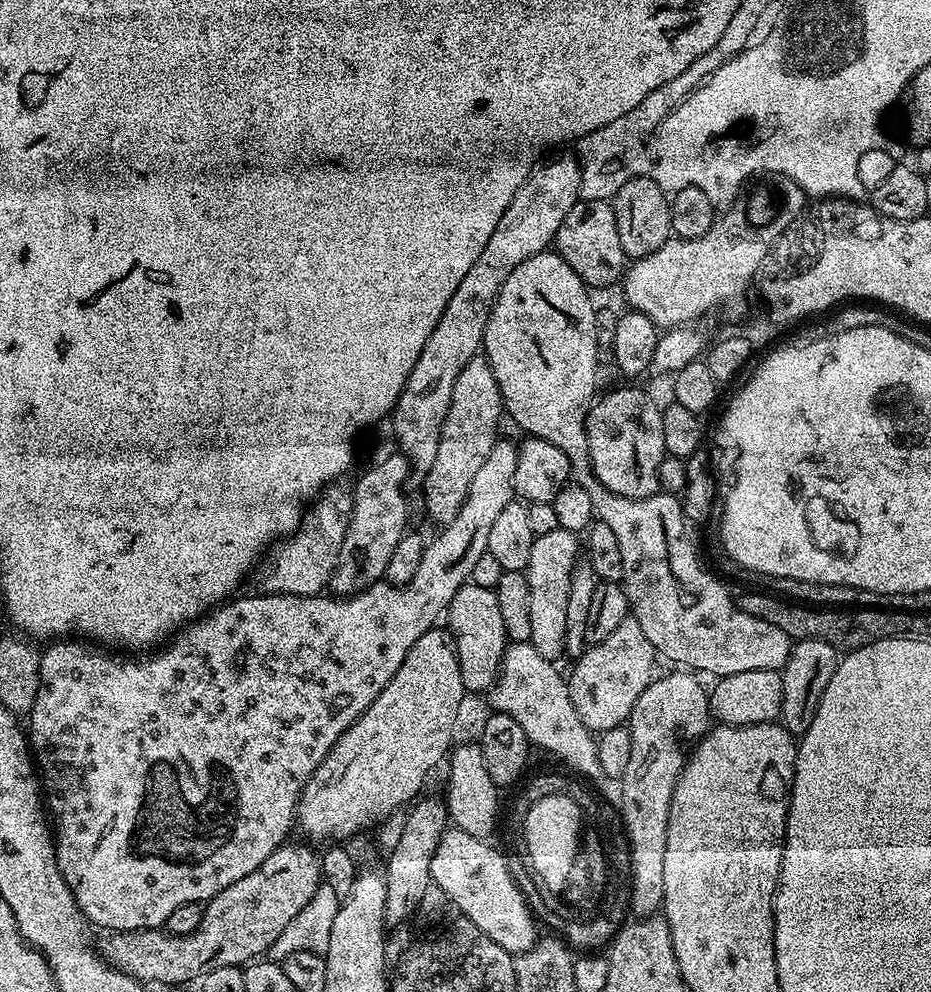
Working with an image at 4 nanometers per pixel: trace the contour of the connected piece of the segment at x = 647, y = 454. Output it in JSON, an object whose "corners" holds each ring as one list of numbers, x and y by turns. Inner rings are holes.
{"corners":[[616,388,599,397,588,411,588,457,592,459,592,473,610,490,631,500,645,500,660,492,658,466,666,455,662,434,662,408,640,388]]}

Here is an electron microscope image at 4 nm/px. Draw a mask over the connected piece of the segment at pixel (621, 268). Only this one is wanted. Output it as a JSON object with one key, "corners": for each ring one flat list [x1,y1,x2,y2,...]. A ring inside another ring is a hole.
{"corners":[[577,200,576,205,562,218,554,241,555,251,582,278,589,289,608,288,619,281,626,271,626,257,618,238,615,207,607,200]]}

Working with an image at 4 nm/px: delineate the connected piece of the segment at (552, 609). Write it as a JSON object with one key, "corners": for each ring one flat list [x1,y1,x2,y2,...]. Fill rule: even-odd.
{"corners":[[559,527,537,536,534,546,530,546,530,562,526,569,528,585,530,586,530,632,532,634,530,642,534,646,534,650,538,650,538,654,542,654,547,660,551,661,555,661,557,659,556,655,561,655,564,652,566,598,570,598,570,574,582,552,581,541,579,544,576,540,578,540,577,533]]}

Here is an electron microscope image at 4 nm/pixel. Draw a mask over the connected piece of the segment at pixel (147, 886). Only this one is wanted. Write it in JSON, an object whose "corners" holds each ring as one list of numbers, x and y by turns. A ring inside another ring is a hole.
{"corners":[[504,438,497,439,486,462,482,462,482,466,474,474,474,479,470,481,470,490,466,494,466,500,462,502,462,510,458,510,451,522,439,529,440,536,425,543,422,562,418,570,414,570,414,578,402,585,391,582,374,583,355,591,347,598,333,598,328,594,259,594,260,596,244,596,241,600,232,598,179,629,163,647,156,650,161,652,151,653,153,656,149,660,135,660,132,657,135,655,117,654,76,638,57,639,49,643,52,645,48,649,45,647,41,651,38,698,34,698,32,711,26,716,26,739,39,772,42,796,54,825,58,870,66,886,70,886,76,904,89,924,97,929,108,928,109,933,160,928,167,925,170,914,174,914,178,906,212,900,222,890,226,890,226,886,234,886,238,878,254,874,254,870,258,870,258,866,262,866,262,862,266,862,266,858,270,858,270,854,274,854,274,850,289,839,288,831,294,828,300,792,314,774,314,770,318,770,318,766,326,758,328,751,336,745,340,735,372,705,378,694,382,694,390,678,398,674,406,654,410,654,410,646,414,646,414,642,418,642,422,634,437,627,439,620,436,619,439,616,441,619,447,613,448,604,454,594,458,594,463,584,471,581,478,558,482,558,482,554,488,550,490,529,494,526,498,513,513,503,517,453,516,444,512,445]]}

